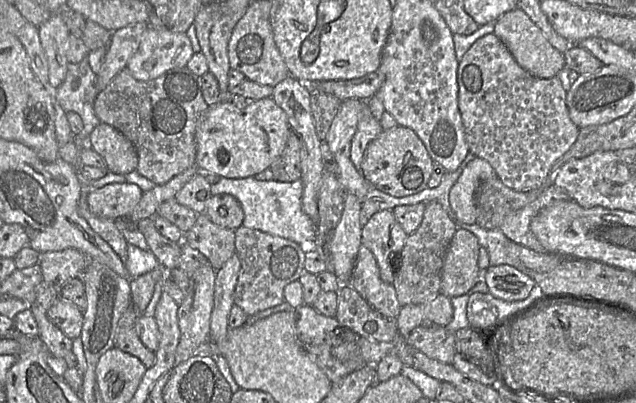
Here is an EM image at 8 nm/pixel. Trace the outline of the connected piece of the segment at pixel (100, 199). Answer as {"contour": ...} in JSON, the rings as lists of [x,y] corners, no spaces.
{"contour":[[[110,183],[98,189],[88,189],[85,198],[89,210],[98,217],[126,219],[137,206],[143,190],[136,184]]]}

